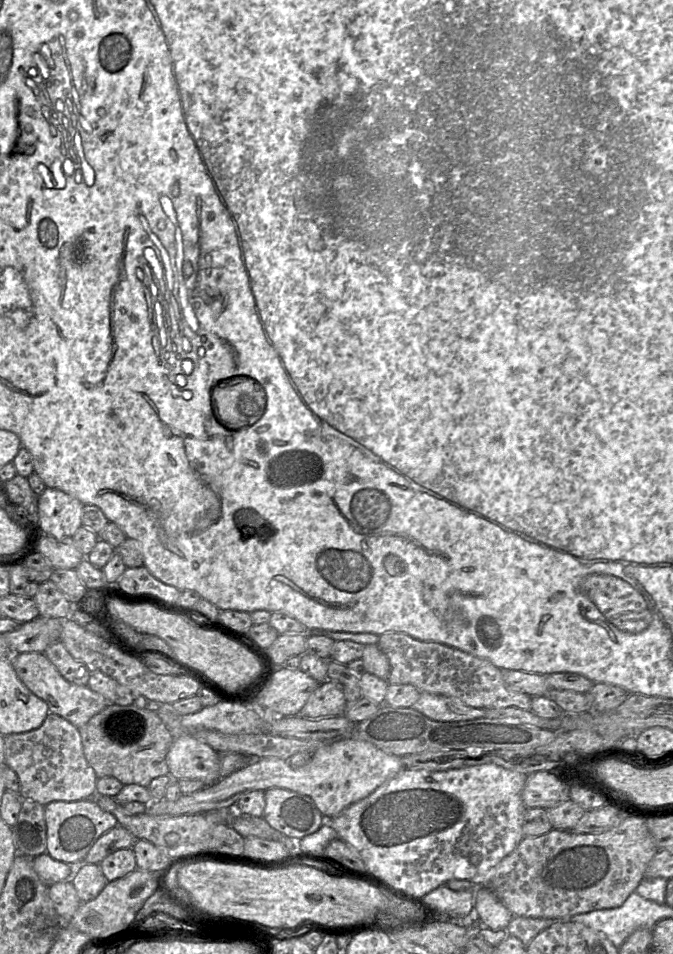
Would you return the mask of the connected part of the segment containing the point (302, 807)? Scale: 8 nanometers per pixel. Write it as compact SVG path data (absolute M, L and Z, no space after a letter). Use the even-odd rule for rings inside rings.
M276 787L264 793L263 817L285 836L300 839L316 832L325 822L325 817L309 796Z

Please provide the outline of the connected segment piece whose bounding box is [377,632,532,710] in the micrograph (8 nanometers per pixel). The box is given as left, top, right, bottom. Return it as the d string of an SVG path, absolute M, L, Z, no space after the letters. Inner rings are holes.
M398 632L380 635L377 646L386 655L390 664L388 684L411 684L421 693L455 697L475 708L515 707L531 710L532 697L510 689L503 681L501 669L488 660L436 642L417 640Z

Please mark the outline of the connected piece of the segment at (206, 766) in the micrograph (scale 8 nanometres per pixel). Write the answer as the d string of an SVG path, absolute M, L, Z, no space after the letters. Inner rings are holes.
M190 734L176 736L167 753L172 779L201 780L206 785L220 778L220 753Z

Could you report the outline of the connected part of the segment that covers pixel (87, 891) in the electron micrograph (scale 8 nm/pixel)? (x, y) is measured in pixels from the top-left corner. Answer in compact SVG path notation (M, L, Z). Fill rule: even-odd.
M81 863L74 866L71 882L81 902L95 899L108 883L99 864Z

